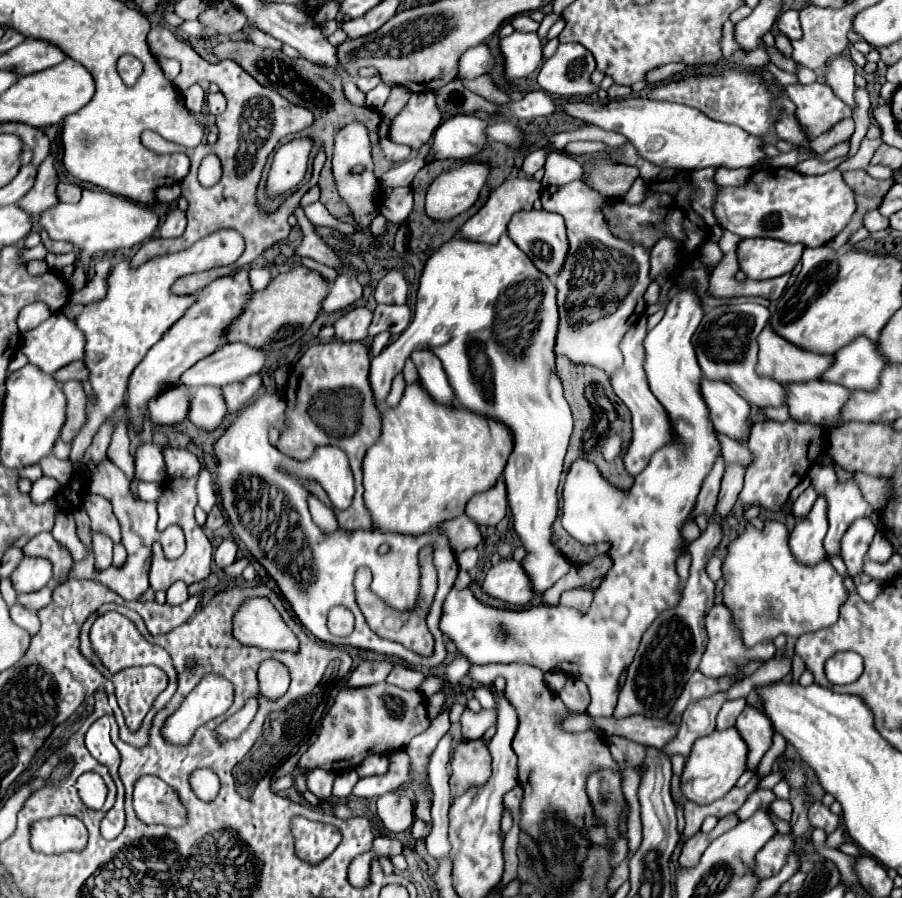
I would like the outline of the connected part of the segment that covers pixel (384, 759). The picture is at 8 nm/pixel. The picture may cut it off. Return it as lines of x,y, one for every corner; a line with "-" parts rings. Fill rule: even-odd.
368,756
356,766
356,772
360,778
366,778
374,774
384,774
386,768
388,768
388,756

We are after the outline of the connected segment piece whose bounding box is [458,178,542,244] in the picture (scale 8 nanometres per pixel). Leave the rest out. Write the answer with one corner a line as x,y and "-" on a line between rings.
510,178
510,180
506,180
500,188
490,192
488,202
462,226
458,238
460,240
468,240
468,242
496,244
500,240
500,236
506,232
506,226
508,226
510,218
514,216
514,212
532,208
534,200
540,196
540,190
542,190
542,184
534,182
534,180
524,180
524,178

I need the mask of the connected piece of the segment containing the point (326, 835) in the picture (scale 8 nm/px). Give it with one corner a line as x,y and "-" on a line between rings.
294,818
292,834
296,844
296,856
306,862
320,862
330,856
341,842
340,831
330,824
312,822
306,818

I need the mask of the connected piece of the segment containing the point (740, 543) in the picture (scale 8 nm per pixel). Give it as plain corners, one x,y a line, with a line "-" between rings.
780,520
764,522
764,528
758,530
752,524
746,524
744,532
738,534
730,544
722,564
724,572
724,606
732,614
732,622
736,624
736,632
740,634
744,646
752,648
760,642
772,642
776,636
794,636
800,638
802,634
816,632
822,628
832,626
838,620
838,610
848,598
848,592
842,584
840,574
834,570
828,558
820,560
818,564
800,564
790,546
790,530

